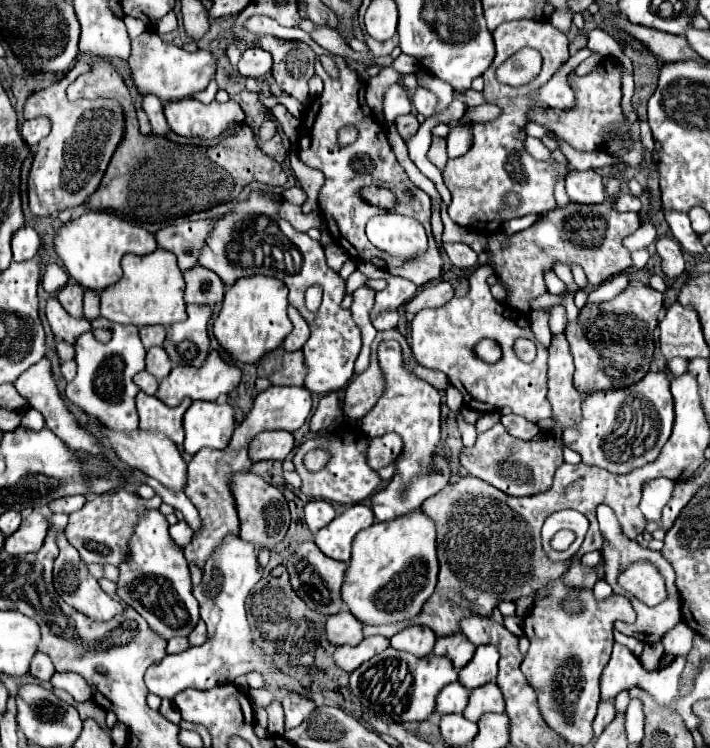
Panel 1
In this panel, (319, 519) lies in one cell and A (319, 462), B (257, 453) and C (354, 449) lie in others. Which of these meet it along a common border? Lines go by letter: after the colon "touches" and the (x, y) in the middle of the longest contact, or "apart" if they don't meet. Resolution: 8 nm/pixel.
A: apart
B: apart
C: touches (319, 499)

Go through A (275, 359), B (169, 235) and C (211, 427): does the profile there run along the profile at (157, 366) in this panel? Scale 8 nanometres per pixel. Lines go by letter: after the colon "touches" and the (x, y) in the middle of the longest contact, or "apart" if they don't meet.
A: apart
B: apart
C: apart

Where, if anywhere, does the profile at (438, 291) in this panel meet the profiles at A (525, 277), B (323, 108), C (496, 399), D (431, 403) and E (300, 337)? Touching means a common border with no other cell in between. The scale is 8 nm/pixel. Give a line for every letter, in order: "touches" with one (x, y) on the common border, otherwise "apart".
A: apart
B: touches (431, 281)
C: touches (435, 306)
D: apart
E: apart

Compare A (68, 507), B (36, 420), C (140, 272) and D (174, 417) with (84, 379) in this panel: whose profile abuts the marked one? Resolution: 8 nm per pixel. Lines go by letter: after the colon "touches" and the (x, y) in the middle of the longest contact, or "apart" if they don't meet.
A: apart
B: apart
C: touches (118, 322)
D: touches (136, 408)

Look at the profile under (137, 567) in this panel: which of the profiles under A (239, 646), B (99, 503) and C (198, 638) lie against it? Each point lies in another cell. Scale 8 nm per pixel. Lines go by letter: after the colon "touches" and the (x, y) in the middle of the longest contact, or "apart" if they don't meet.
A: touches (197, 601)
B: touches (132, 533)
C: touches (193, 628)

